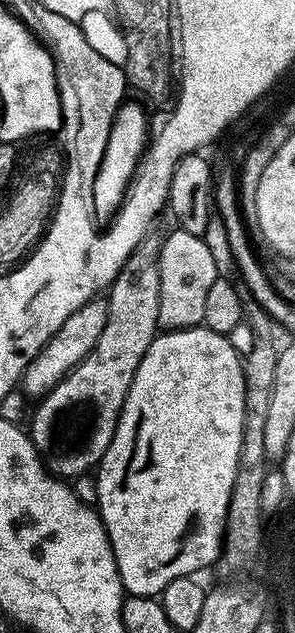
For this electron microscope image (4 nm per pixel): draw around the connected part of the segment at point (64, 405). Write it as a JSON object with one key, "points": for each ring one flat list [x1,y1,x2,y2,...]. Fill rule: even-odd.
{"points":[[149,237,141,241,130,253,126,265,112,282,106,292,108,312,106,313,106,329,102,329,102,337,90,349,87,357,73,369,66,378,58,381,54,389,35,404,36,412,32,415,30,434,32,444,44,461,44,466,53,475,71,481,78,475,89,474,99,464,106,453,110,441,114,437,114,429,120,420,126,397,130,393,130,385,134,382,134,373,138,373,138,365,150,349,152,340,158,334,158,289,160,288,160,244,161,240]]}

